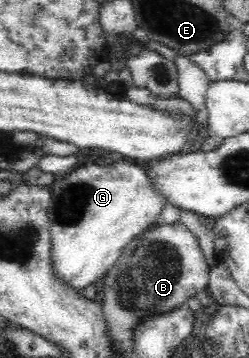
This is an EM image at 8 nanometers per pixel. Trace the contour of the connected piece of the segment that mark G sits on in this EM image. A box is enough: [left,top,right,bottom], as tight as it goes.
[48,160,167,292]

